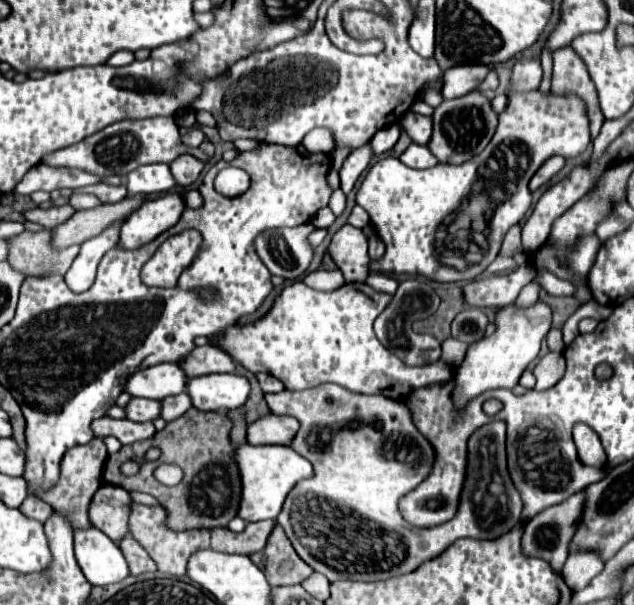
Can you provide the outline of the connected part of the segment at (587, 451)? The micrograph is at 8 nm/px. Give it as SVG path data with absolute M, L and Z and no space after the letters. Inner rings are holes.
M583 422L573 426L573 440L583 464L603 468L605 466L605 450L599 442L599 436Z

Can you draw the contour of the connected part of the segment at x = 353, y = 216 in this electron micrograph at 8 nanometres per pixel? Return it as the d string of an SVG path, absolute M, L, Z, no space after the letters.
M355 205L348 218L348 223L356 228L363 229L370 222L369 215L359 205Z

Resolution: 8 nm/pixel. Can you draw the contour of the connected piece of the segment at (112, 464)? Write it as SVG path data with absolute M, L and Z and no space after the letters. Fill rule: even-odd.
M197 408L187 410L183 418L167 422L153 438L123 446L117 454L111 454L103 470L103 478L109 484L141 490L157 498L157 502L167 510L167 526L171 530L191 530L191 528L215 528L227 526L231 518L237 516L241 500L241 478L239 468L233 460L233 444L229 440L231 420L225 412L201 412ZM159 446L161 456L157 460L145 460L145 450ZM133 460L139 464L139 472L133 476L123 476L121 464ZM163 464L177 464L183 470L183 480L177 486L163 486L153 478L153 470Z

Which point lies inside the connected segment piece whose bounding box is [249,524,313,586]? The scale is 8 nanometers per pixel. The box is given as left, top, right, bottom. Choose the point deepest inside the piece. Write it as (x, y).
(278, 561)

